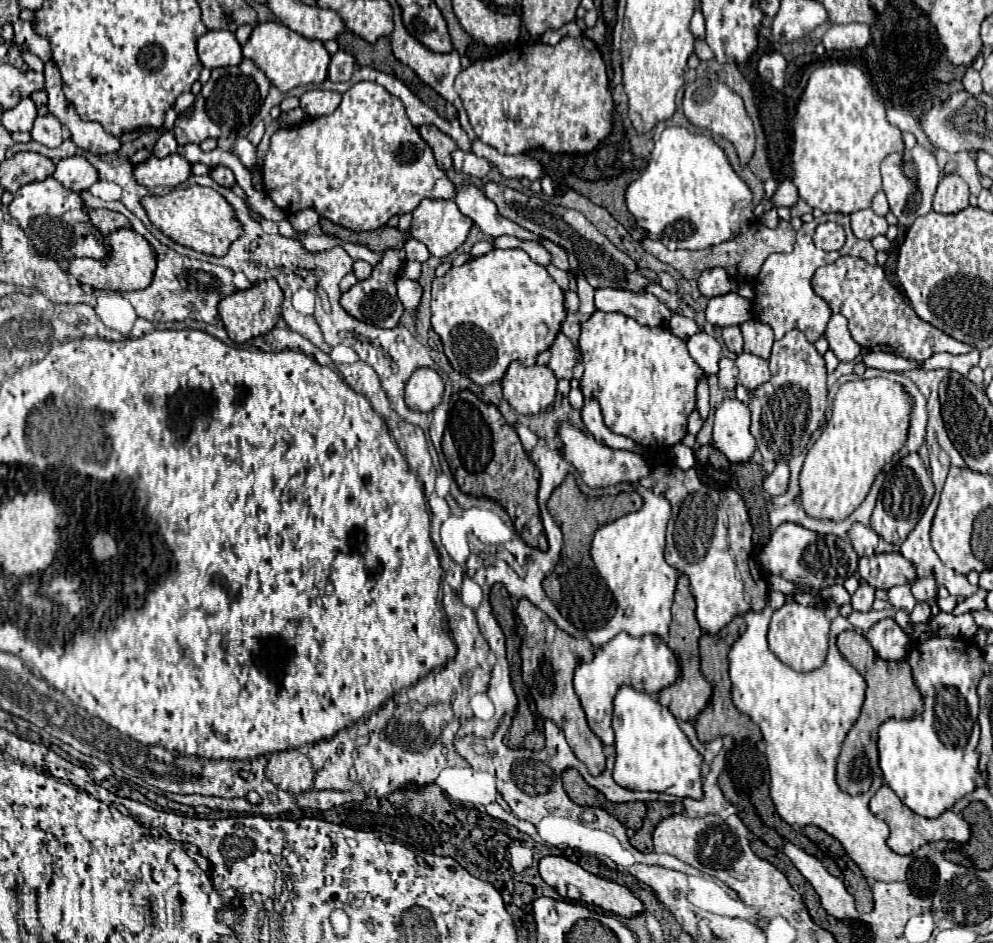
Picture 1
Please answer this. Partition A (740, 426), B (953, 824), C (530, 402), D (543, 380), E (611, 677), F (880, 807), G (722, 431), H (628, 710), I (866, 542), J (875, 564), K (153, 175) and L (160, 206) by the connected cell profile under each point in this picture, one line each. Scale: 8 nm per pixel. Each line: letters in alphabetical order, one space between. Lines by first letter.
A G
B F
C D
E
H
I
J
K
L

